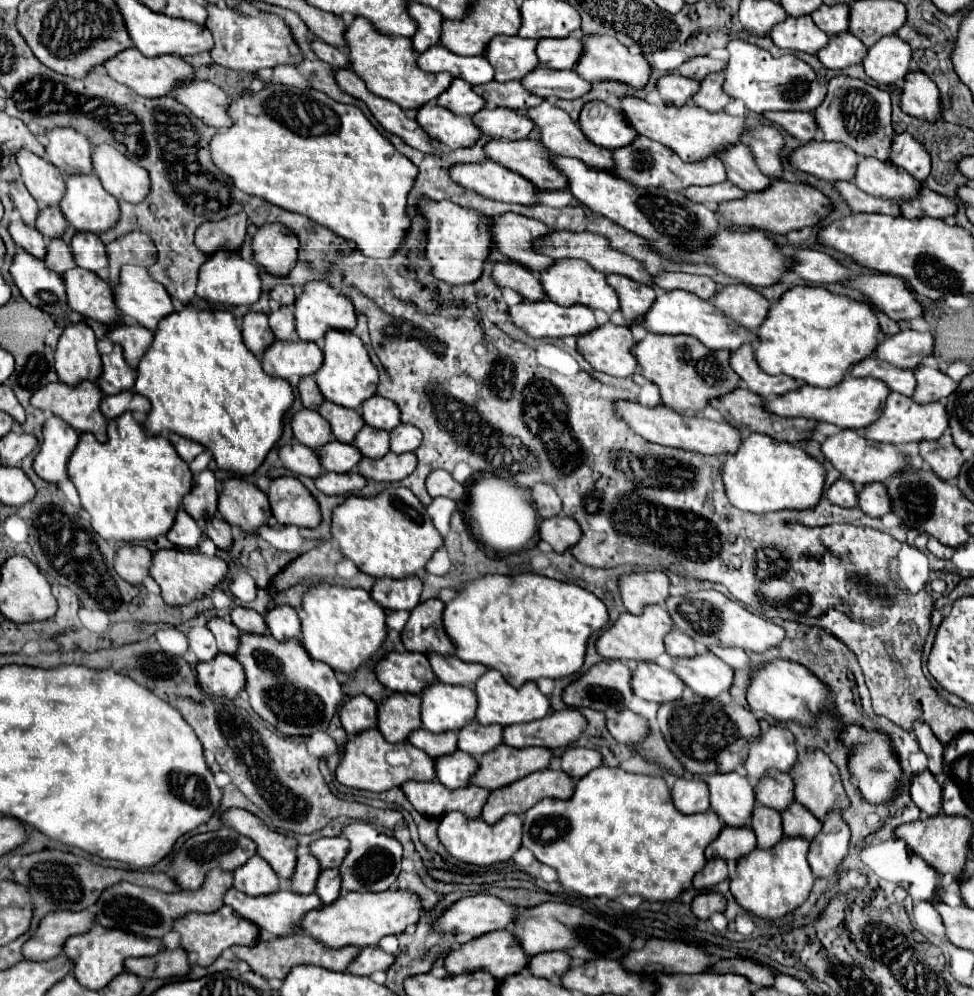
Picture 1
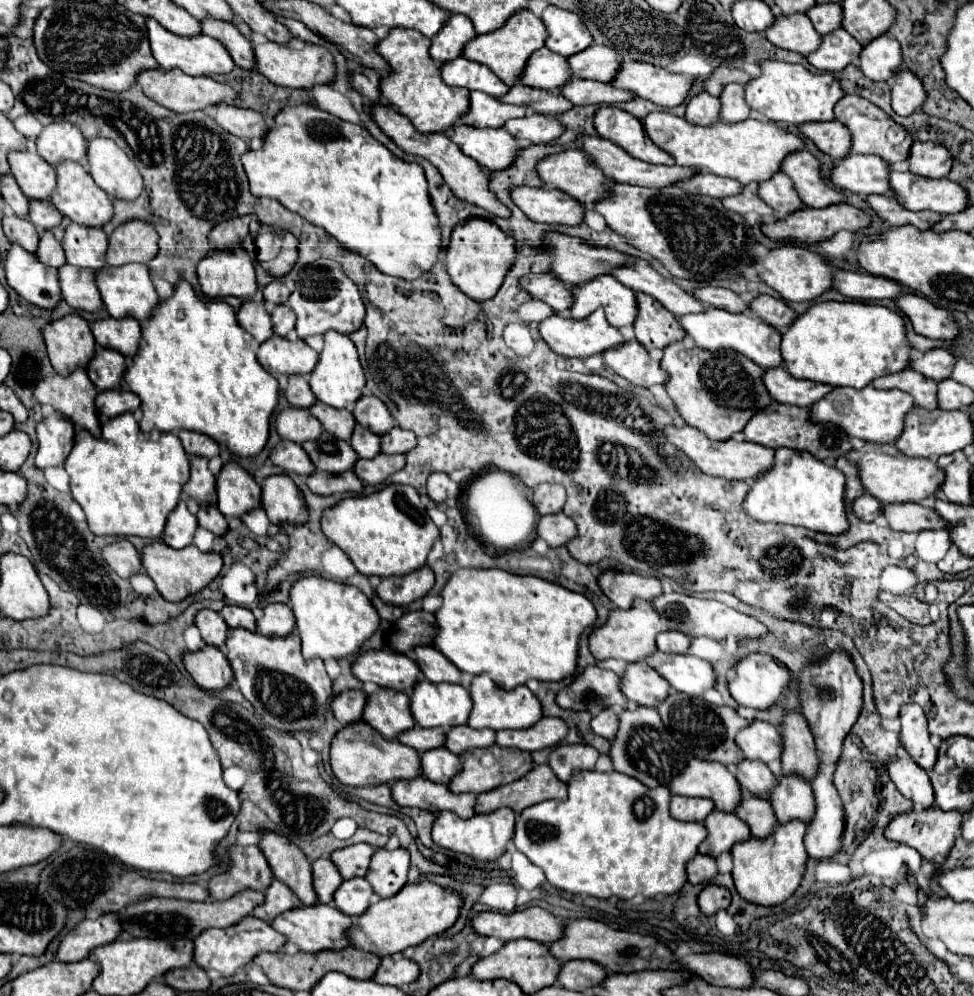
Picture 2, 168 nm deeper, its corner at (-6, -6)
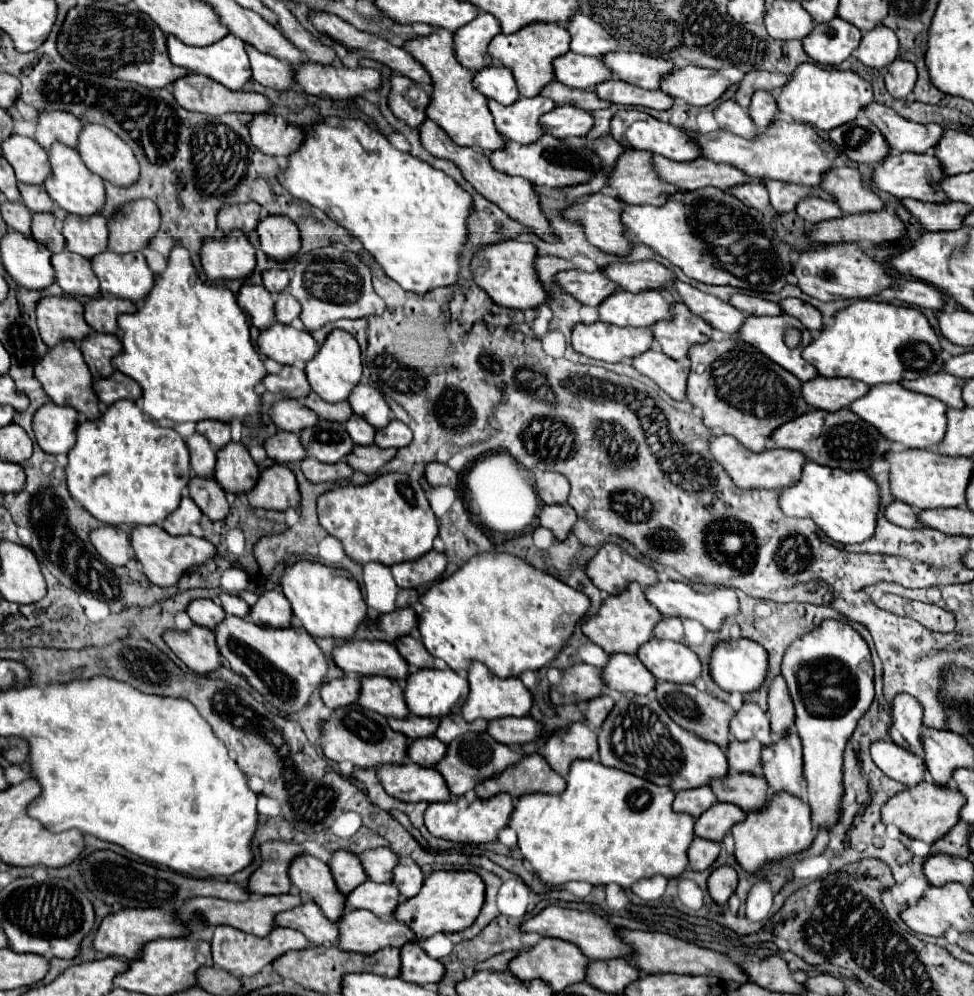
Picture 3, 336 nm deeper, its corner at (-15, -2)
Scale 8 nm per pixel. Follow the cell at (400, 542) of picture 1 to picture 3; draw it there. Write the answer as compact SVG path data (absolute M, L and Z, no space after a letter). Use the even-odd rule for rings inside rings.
M389 472L361 486L341 486L323 492L317 500L321 526L343 544L345 554L359 562L381 562L393 566L397 562L417 560L433 548L437 536L437 518L425 498L417 478Z

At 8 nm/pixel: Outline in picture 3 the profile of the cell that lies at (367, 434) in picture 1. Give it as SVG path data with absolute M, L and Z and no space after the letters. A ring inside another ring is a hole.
M351 416L347 422L345 422L345 430L347 434L351 436L351 440L355 444L361 444L361 446L369 446L373 444L373 438L375 438L375 428L371 424L367 424L361 416Z

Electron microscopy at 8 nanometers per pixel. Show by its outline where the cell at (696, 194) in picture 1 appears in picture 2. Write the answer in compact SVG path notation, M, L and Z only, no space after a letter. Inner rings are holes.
M750 182L746 186L742 186L742 192L738 196L728 196L722 198L722 206L730 212L736 214L746 214L746 212L756 212L760 216L772 216L772 208L766 206L760 198L758 198L758 184Z

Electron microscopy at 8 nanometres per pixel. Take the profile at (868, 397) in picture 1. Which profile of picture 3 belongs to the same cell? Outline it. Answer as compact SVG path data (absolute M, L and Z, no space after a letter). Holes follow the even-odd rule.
M879 384L869 390L861 400L855 400L849 410L853 410L859 418L873 424L887 440L899 442L907 448L935 448L947 430L947 406L933 398L919 392L911 392L901 384Z

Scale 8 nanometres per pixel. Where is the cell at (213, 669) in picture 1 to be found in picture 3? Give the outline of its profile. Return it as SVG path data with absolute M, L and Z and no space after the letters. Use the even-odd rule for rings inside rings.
M193 624L189 630L167 630L163 642L173 650L181 662L197 674L209 674L223 664L223 658L215 644L213 630Z

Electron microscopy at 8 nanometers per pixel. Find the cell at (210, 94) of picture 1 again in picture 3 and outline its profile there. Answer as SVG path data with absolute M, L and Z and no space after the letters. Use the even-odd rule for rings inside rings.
M257 114L249 124L249 132L253 144L267 156L287 158L289 152L295 152L305 140L305 134L299 126L277 114Z

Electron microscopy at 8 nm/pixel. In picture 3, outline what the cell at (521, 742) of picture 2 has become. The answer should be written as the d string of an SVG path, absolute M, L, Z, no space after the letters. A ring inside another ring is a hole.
M499 718L491 720L487 726L487 734L491 734L501 744L525 744L535 740L541 734L541 724L531 718Z

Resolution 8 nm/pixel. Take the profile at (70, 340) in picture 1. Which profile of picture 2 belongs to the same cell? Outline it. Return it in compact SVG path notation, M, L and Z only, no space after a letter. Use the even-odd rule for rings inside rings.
M78 314L48 324L44 328L44 340L50 362L60 376L70 376L72 368L88 368L88 360L96 352L90 324Z

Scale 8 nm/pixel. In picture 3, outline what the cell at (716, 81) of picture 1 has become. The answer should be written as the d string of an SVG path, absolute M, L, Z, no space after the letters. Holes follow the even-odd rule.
M757 90L751 100L751 106L749 106L749 114L751 114L753 122L757 124L757 128L759 130L769 128L775 122L777 112L779 112L779 108L775 104L775 96L767 90Z

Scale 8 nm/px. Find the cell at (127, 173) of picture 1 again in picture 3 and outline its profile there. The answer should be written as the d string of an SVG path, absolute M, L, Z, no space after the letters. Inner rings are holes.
M85 124L79 134L79 144L75 148L79 156L83 158L85 166L101 176L103 180L115 184L115 186L131 186L139 180L139 162L133 154L133 150L119 138L115 132L111 132L107 126L101 124Z

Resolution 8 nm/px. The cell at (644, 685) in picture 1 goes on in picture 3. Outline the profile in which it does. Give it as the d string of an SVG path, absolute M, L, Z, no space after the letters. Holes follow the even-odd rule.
M611 654L601 672L603 684L623 694L651 694L657 684L655 676L631 654Z

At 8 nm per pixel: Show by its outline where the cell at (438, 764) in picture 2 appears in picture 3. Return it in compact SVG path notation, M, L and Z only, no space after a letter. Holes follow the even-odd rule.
M427 736L423 740L409 740L411 748L407 748L407 758L419 766L435 766L447 752L447 746L435 736Z

